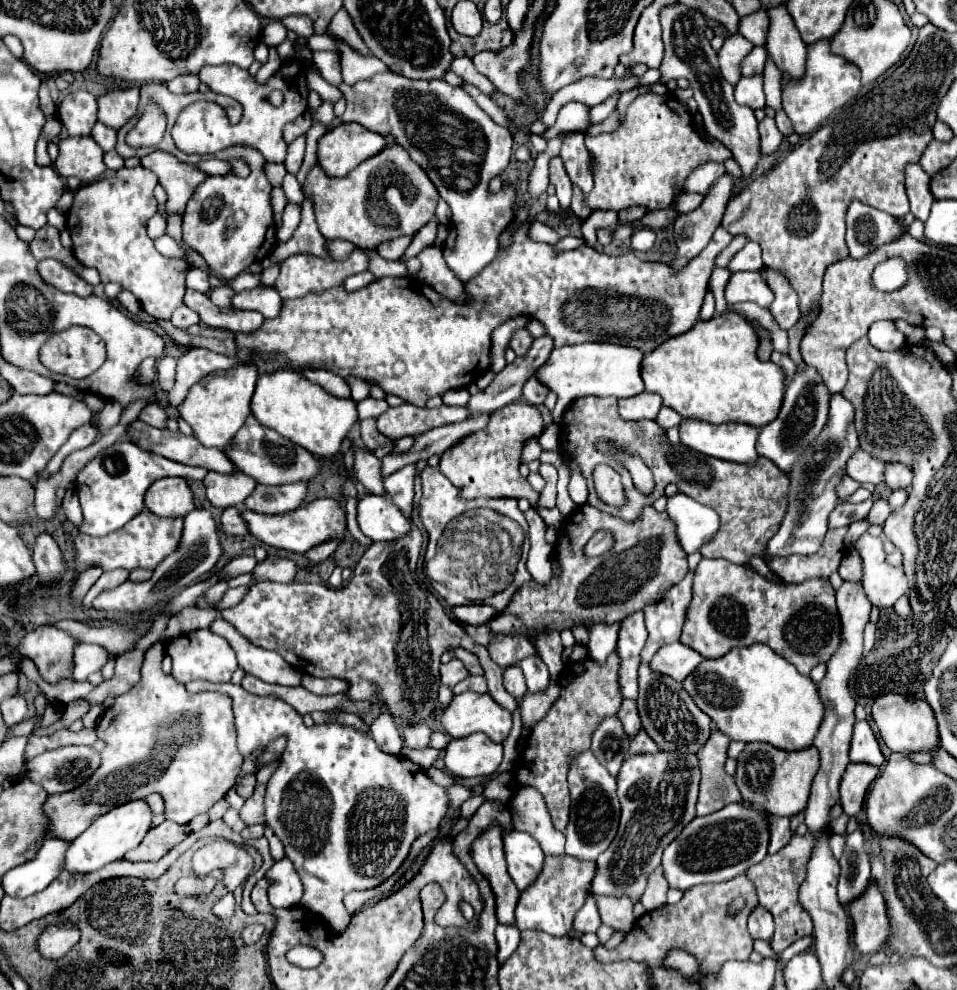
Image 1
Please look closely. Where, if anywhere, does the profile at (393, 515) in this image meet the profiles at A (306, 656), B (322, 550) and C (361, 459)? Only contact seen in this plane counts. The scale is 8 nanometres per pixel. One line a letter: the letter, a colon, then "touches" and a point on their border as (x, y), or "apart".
A: touches (394, 540)
B: apart
C: touches (379, 495)

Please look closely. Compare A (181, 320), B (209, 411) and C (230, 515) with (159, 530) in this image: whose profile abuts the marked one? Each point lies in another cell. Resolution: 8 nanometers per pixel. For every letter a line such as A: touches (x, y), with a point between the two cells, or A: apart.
A: apart
B: apart
C: apart

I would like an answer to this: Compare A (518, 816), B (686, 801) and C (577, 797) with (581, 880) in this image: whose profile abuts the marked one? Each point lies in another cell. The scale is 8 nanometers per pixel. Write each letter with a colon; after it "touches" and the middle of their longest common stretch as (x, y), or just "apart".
A: touches (554, 854)
B: touches (593, 877)
C: touches (578, 857)

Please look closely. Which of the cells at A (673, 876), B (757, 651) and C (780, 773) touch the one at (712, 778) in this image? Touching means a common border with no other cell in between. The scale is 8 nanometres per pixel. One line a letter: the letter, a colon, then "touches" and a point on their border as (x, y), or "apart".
A: touches (719, 809)
B: touches (723, 732)
C: touches (737, 788)

